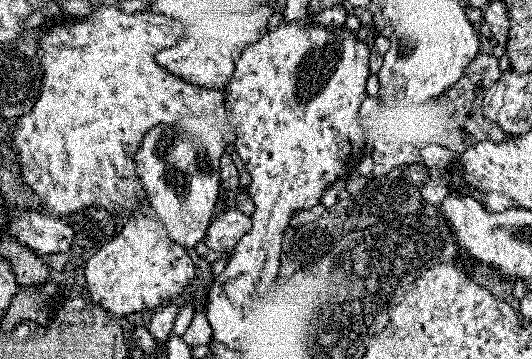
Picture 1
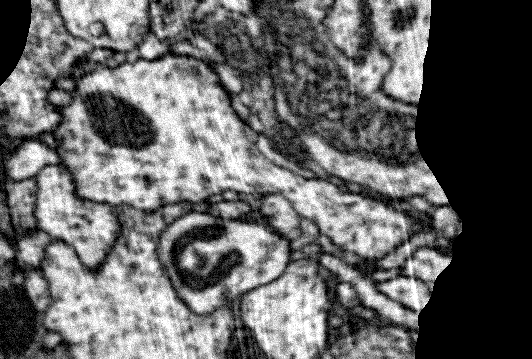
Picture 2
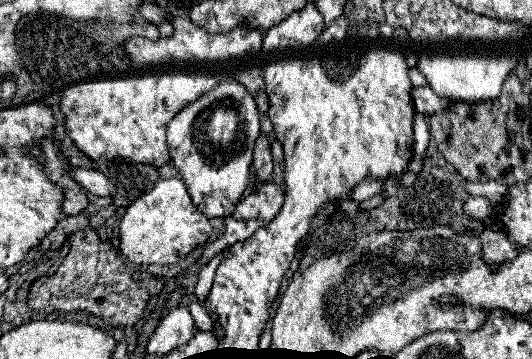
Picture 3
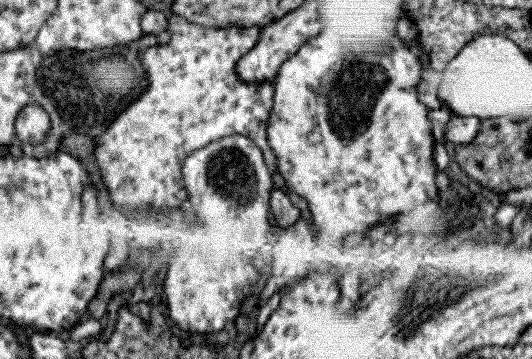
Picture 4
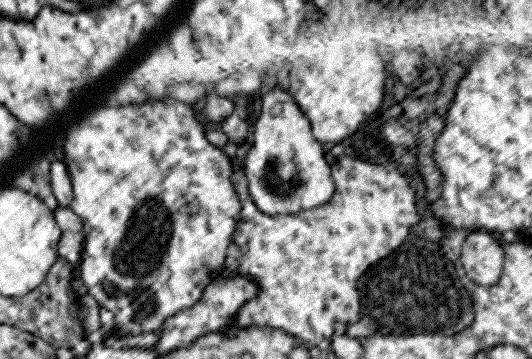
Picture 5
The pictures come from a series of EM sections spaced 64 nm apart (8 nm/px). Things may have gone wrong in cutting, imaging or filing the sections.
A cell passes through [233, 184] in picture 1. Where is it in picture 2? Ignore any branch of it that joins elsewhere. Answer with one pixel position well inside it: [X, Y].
[230, 208]

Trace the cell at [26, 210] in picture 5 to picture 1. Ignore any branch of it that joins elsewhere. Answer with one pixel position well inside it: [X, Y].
[430, 51]

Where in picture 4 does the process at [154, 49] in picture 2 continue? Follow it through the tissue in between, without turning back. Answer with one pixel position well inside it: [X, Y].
[459, 130]

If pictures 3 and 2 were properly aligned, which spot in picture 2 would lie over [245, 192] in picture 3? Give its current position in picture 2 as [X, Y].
[270, 226]

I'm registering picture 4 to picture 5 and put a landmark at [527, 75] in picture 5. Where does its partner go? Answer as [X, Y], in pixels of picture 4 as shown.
[33, 310]

